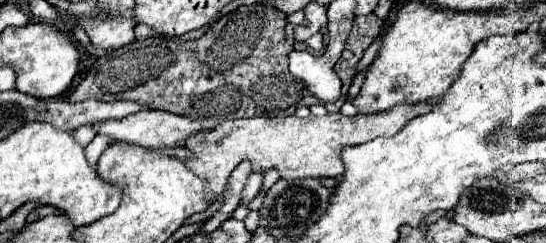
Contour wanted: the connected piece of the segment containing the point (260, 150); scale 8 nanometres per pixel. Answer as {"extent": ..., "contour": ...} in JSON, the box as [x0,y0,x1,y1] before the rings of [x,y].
{"extent":[183,102,431,206],"contour":[[[431,102],[415,106],[397,106],[389,112],[365,114],[365,116],[343,116],[343,114],[325,114],[325,116],[285,116],[285,118],[241,118],[227,120],[213,130],[201,130],[201,136],[193,136],[185,150],[191,152],[191,158],[183,160],[191,172],[197,172],[209,184],[209,206],[223,192],[225,182],[233,168],[249,160],[253,164],[251,172],[265,172],[275,168],[283,180],[297,178],[337,178],[345,172],[341,152],[345,146],[357,146],[371,142],[377,136],[395,136],[411,118],[417,114],[427,114]]]}

